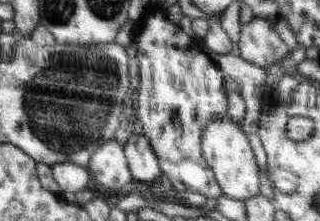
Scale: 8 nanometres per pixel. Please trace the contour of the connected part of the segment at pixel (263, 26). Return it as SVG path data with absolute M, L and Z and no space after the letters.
M254 17L251 22L241 26L240 40L238 43L241 58L255 66L265 68L271 67L271 65L277 65L287 55L291 55L293 50L275 32L273 29L275 24L276 19L274 18Z

